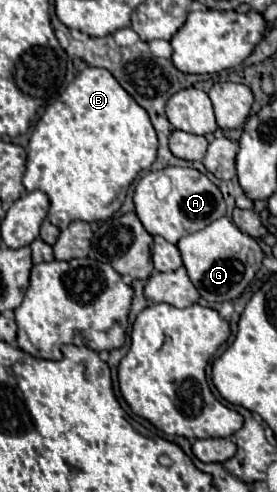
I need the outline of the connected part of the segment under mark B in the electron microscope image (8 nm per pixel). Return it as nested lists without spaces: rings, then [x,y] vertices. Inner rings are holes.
[[[86,67],[74,81],[64,89],[64,93],[46,107],[40,117],[30,143],[24,171],[26,191],[44,191],[50,199],[48,219],[58,229],[66,229],[72,221],[104,221],[112,217],[126,193],[130,183],[142,169],[148,169],[156,159],[158,139],[148,113],[118,85],[110,71],[102,67]]]

